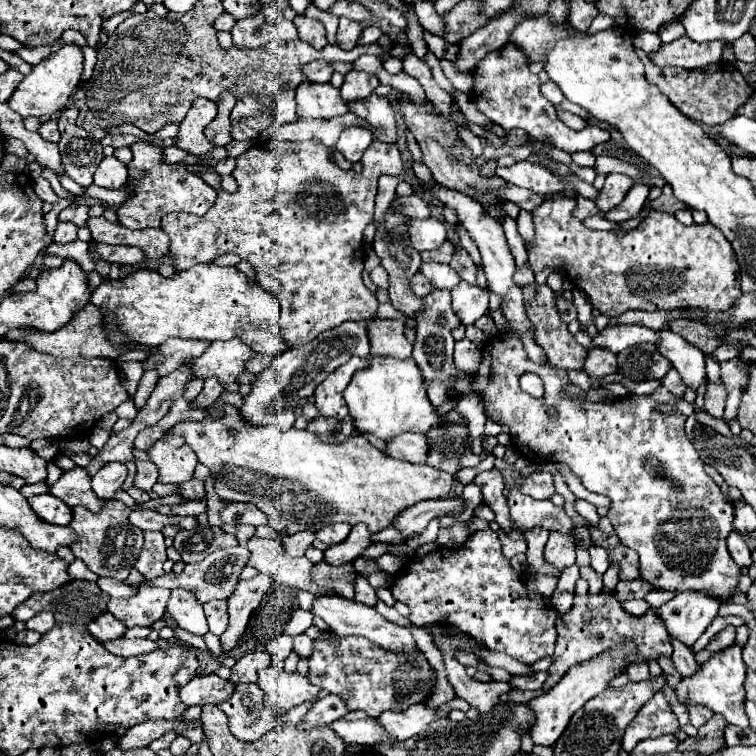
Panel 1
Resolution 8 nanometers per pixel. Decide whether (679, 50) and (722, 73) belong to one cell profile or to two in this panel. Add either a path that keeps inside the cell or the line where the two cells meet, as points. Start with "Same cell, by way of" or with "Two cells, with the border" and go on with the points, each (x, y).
Two cells, with the border (649, 54), (650, 59), (655, 61), (655, 64), (661, 68), (670, 66), (681, 67), (687, 70), (701, 69), (723, 62)

